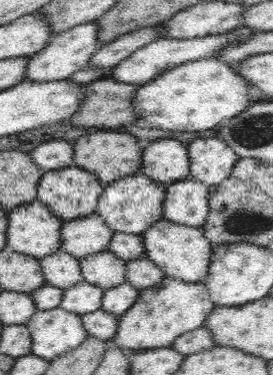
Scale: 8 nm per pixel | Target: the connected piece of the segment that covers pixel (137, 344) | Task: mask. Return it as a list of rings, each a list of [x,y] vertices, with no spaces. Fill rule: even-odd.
[[[166,276],[159,284],[139,290],[134,305],[118,317],[113,341],[131,350],[170,348],[180,335],[204,326],[214,306],[206,282],[188,283]]]

